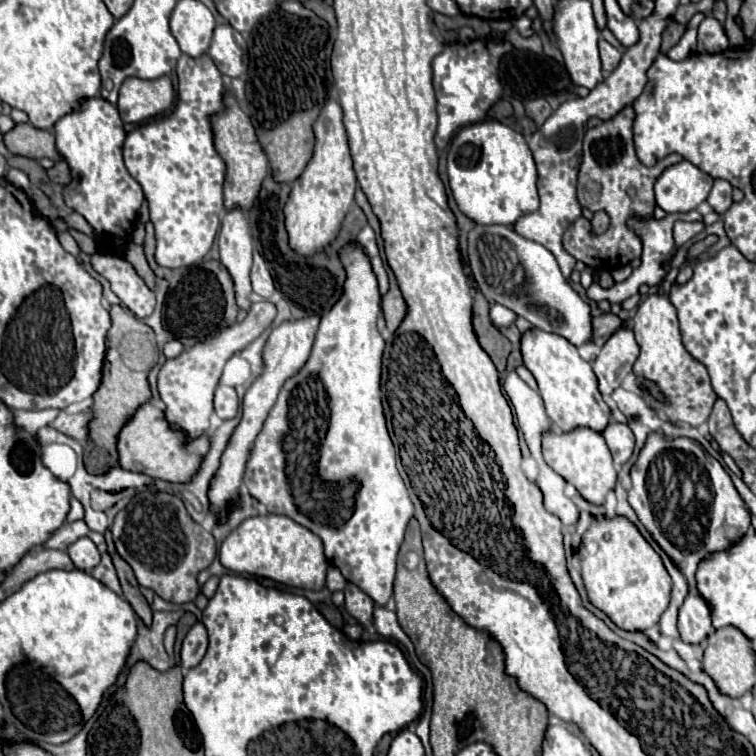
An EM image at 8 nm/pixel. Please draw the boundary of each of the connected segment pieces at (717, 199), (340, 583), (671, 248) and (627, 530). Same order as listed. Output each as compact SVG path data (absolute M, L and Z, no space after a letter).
M715 180L707 202L715 208L715 212L725 214L731 206L731 184L727 180Z
M331 566L331 568L327 570L327 588L329 588L331 592L335 592L335 590L343 590L345 584L347 584L347 580L343 578L343 574L341 574L335 566Z
M691 210L691 212L685 212L685 214L667 214L665 218L657 220L657 218L629 218L629 230L633 230L639 238L641 238L641 244L643 244L643 256L641 256L641 266L633 270L633 274L621 284L623 288L623 294L625 292L631 292L633 290L633 284L635 286L641 286L641 284L647 284L647 286L657 286L663 276L665 276L665 264L667 260L673 256L675 252L675 238L673 238L673 224L677 220L685 220L685 222L695 222L695 220L701 220L703 216L697 212L697 210Z
M605 518L591 526L583 534L579 558L589 602L607 614L617 628L627 632L645 632L659 624L661 614L669 606L671 578L661 556L627 518Z

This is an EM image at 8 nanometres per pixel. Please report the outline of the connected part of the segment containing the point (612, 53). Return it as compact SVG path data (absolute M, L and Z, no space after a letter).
M599 38L599 54L601 54L601 66L605 72L611 72L617 68L619 60L621 60L621 54L617 48L613 48L607 40Z

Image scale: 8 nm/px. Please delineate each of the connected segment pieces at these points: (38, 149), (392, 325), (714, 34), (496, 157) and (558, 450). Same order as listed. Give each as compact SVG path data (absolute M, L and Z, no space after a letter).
M17 124L11 132L5 134L7 150L19 156L27 158L51 158L51 160L63 160L63 156L55 148L55 136L49 130L35 128L31 124Z
M391 274L391 288L383 296L383 314L385 314L385 322L387 322L389 332L395 332L407 314L407 304L403 300L403 294L401 294L393 274Z
M706 16L699 24L697 52L721 52L727 48L729 48L729 40L723 26L713 16Z
M486 119L475 124L469 124L459 130L451 142L449 154L447 154L447 174L449 174L449 186L453 192L453 198L459 206L459 210L471 218L477 224L515 224L519 216L525 212L535 212L539 208L539 196L537 196L537 168L535 160L531 156L531 150L525 142L525 138L515 132L509 126Z
M575 428L565 434L547 432L543 436L543 458L557 474L561 474L569 484L573 484L587 502L595 506L603 504L607 492L613 490L617 484L617 472L605 438L591 428Z

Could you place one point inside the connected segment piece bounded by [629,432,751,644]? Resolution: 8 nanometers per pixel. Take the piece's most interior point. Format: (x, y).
(682, 495)

